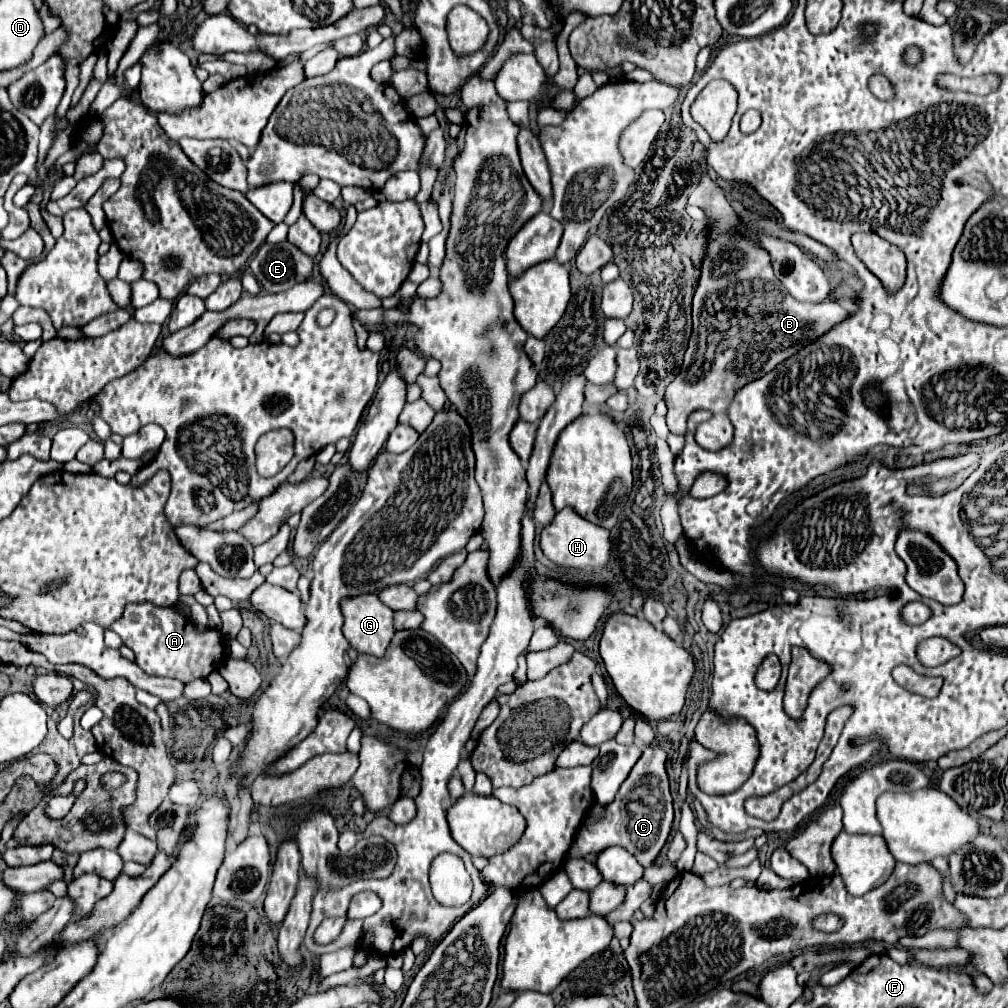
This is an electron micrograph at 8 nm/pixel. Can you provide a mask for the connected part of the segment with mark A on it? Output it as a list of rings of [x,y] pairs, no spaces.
[[[151,602],[127,604],[123,616],[109,626],[123,638],[123,644],[135,652],[137,666],[151,676],[167,676],[183,680],[185,684],[209,676],[225,658],[223,634],[219,630],[199,632],[189,618],[177,612],[175,606],[155,606]]]

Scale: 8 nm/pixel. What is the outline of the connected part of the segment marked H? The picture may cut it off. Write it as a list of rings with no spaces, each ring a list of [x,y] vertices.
[[[565,508],[557,512],[551,526],[543,528],[541,550],[553,564],[561,568],[575,568],[575,570],[603,568],[611,558],[611,538],[609,538],[609,530],[581,518],[573,508]]]

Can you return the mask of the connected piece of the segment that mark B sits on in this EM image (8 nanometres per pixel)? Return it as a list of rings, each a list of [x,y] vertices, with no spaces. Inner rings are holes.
[[[707,172],[701,176],[699,186],[689,198],[689,204],[695,204],[707,212],[711,220],[711,236],[709,250],[701,268],[701,280],[693,298],[693,334],[689,338],[685,362],[681,366],[681,372],[675,376],[675,380],[667,386],[665,392],[665,402],[669,408],[667,426],[673,434],[683,434],[687,428],[687,416],[693,410],[709,410],[717,422],[717,432],[713,432],[713,450],[721,450],[733,440],[733,424],[727,418],[727,408],[733,402],[735,394],[751,380],[771,372],[777,364],[793,356],[811,340],[817,340],[819,336],[827,334],[833,326],[847,320],[849,312],[841,308],[835,300],[825,300],[821,304],[803,304],[797,302],[791,294],[787,294],[783,284],[779,284],[777,276],[773,274],[769,254],[745,236],[745,228],[739,216],[735,214],[735,208],[725,198],[725,190],[719,188]],[[699,358],[711,360],[713,366],[699,366]]]

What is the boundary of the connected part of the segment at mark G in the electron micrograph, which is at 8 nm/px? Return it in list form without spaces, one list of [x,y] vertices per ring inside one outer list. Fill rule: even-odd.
[[[361,594],[343,600],[343,634],[359,654],[381,658],[395,634],[393,610],[377,594]]]

